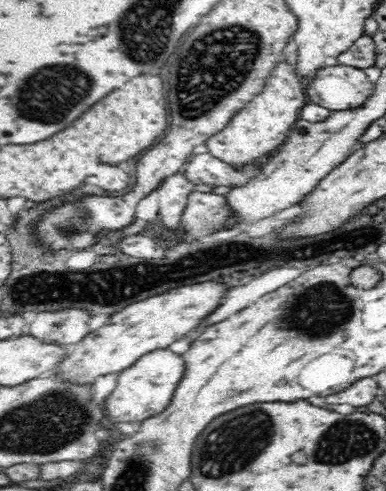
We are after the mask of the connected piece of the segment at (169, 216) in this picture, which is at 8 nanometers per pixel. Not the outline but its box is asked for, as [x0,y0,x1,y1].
[159,171,195,231]

